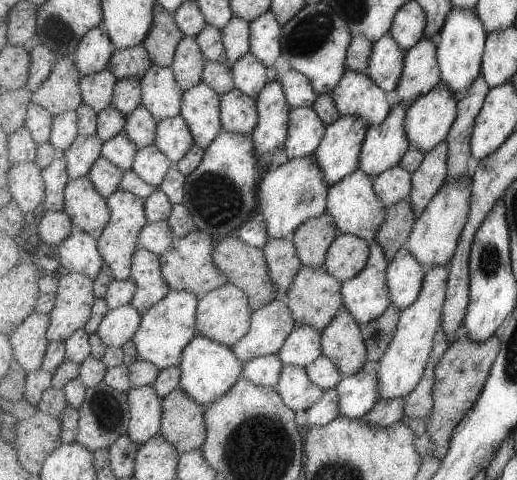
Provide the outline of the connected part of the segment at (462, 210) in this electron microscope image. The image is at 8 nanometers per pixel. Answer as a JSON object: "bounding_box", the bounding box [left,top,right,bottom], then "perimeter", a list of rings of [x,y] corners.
{"bounding_box":[406,178,473,273],"perimeter":[[[472,178],[448,180],[416,221],[406,247],[423,264],[426,273],[439,266],[448,266],[457,251],[463,228],[469,219],[469,210],[471,210],[471,188],[473,188],[471,180]]]}

